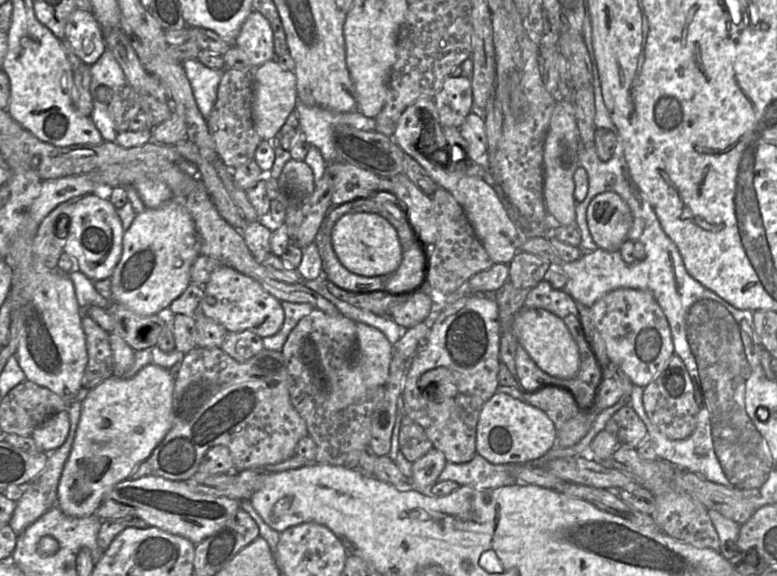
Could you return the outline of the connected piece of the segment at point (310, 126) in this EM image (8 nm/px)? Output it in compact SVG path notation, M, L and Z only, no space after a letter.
M298 102L296 112L299 129L305 134L307 141L319 149L327 163L337 161L332 136L338 125L350 125L360 131L376 129L375 118L365 117L357 109L337 112Z

